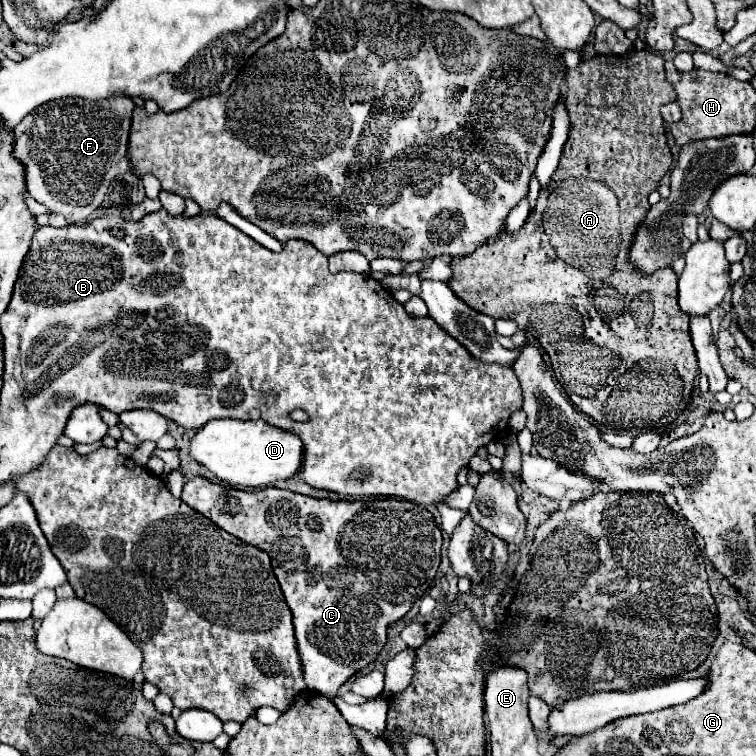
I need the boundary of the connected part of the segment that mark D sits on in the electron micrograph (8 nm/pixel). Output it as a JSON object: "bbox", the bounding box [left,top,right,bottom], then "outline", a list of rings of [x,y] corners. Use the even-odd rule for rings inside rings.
{"bbox":[190,419,304,489],"outline":[[[214,419],[196,431],[190,441],[190,455],[210,469],[222,485],[260,489],[292,479],[302,467],[304,445],[302,439],[298,439],[298,435],[292,431],[272,427],[266,421]]]}

